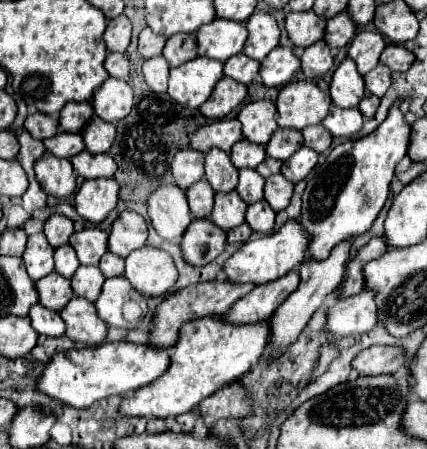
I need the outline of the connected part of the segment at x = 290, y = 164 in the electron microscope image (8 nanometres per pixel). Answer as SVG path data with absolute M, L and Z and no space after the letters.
M302 146L300 150L296 150L296 154L292 154L282 164L282 176L296 184L296 182L304 180L310 174L310 170L316 166L316 162L318 162L318 154L310 148Z

